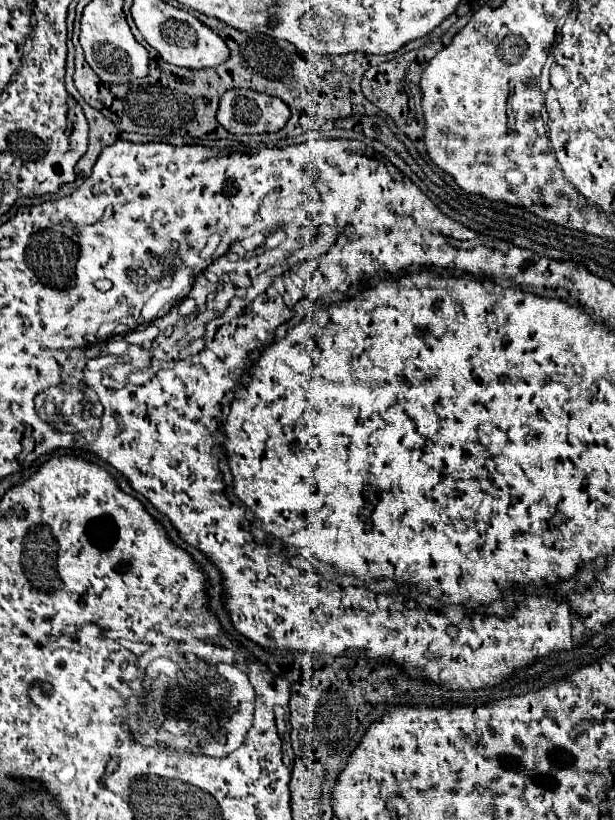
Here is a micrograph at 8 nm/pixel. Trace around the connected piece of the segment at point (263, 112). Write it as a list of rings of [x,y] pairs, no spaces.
[[[233,88],[223,94],[223,100],[219,102],[217,120],[231,134],[263,134],[281,130],[287,124],[289,114],[289,106],[275,96],[267,96],[249,88]]]

